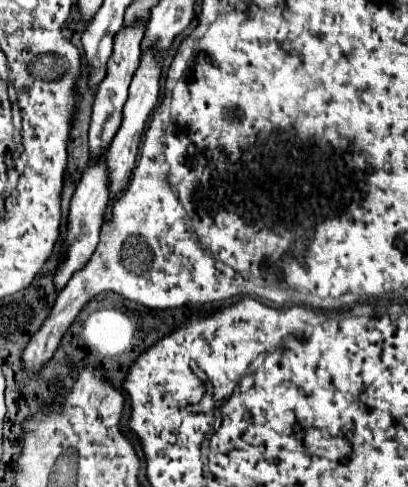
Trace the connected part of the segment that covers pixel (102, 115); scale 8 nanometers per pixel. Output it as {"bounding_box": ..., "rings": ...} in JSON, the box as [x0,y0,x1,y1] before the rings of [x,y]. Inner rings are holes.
{"bounding_box":[90,29,144,163],"rings":[[[122,29],[116,35],[114,41],[114,53],[112,61],[108,61],[108,77],[100,83],[96,97],[94,97],[94,107],[92,107],[92,123],[90,123],[90,163],[94,163],[98,157],[102,157],[112,143],[114,135],[120,129],[122,123],[122,107],[128,99],[128,87],[134,77],[134,71],[138,69],[140,61],[140,43],[144,39],[144,29]]]}

